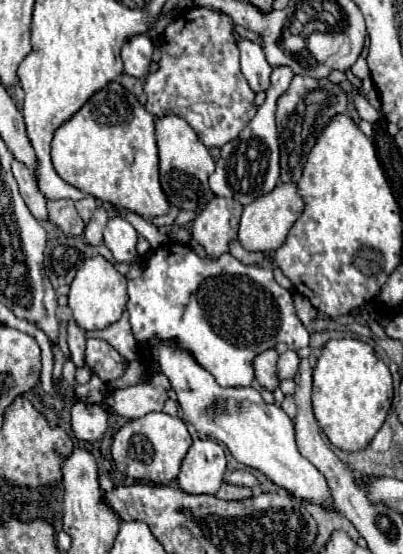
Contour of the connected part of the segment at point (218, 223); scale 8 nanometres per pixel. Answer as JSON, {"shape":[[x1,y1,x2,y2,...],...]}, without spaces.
{"shape":[[215,196,209,200,207,208,197,214,191,234,193,240,203,246,205,256,215,260,215,256,229,252,229,244,237,240,241,212,243,206,237,200]]}

